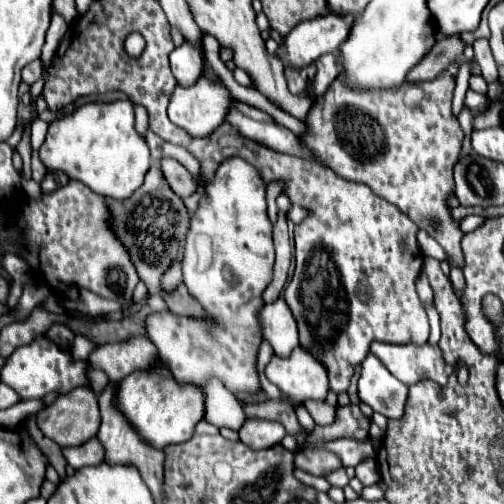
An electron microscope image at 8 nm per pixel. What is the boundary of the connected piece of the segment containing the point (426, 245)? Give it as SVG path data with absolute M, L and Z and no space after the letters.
M420 230L417 235L417 240L420 247L422 247L422 251L424 251L424 255L430 255L430 257L438 261L450 263L450 259L446 259L446 253L442 251L442 247L438 247L438 241L436 239L430 239L430 235L427 235L426 231Z

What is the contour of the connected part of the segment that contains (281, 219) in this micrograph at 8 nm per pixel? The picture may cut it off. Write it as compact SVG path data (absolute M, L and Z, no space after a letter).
M278 213L278 219L274 223L274 249L276 249L276 263L274 263L274 277L270 281L270 285L266 287L266 291L262 293L264 303L272 303L274 299L278 299L286 277L288 277L291 264L292 247L290 245L290 236L288 225L286 225L286 213Z

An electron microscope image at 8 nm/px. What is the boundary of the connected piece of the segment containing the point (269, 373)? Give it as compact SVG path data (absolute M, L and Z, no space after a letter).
M298 345L290 357L274 355L266 365L266 377L284 395L304 403L308 399L322 401L328 393L328 371L310 355L302 345Z

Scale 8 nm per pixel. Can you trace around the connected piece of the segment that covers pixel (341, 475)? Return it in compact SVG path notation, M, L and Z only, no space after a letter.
M341 467L326 476L327 481L331 486L344 488L349 484L349 477L346 473L346 468Z

